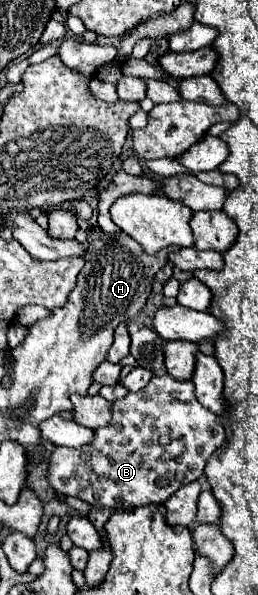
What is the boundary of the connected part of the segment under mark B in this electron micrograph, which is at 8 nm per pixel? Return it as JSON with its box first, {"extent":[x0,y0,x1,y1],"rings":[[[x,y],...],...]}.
{"extent":[48,375,224,507],"rings":[[[154,375],[150,383],[124,399],[114,401],[108,427],[96,429],[96,439],[90,447],[70,449],[56,447],[48,459],[48,481],[62,495],[72,495],[88,501],[92,507],[138,507],[164,503],[174,491],[204,475],[206,459],[222,445],[224,429],[218,427],[218,417],[202,407],[194,395],[192,381],[178,381],[170,375]]]}

